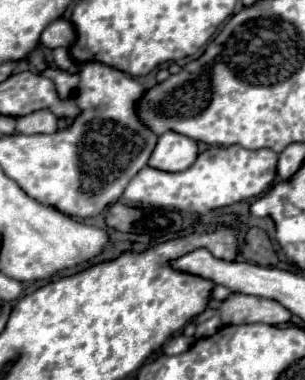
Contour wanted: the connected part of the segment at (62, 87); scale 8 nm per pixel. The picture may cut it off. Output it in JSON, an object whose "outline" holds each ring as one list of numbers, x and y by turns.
{"outline":[[51,68,45,70,43,74,49,76,49,78,55,82,57,94,59,94,61,100,67,100,67,98,73,94,73,90,77,88,77,80,79,80,77,74,67,74,67,72,63,72,63,70,51,70]]}

